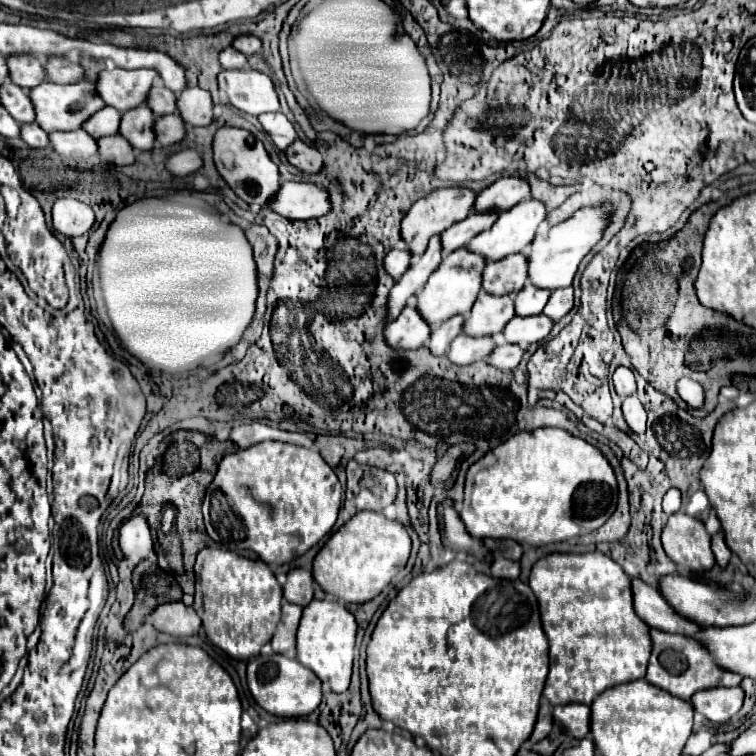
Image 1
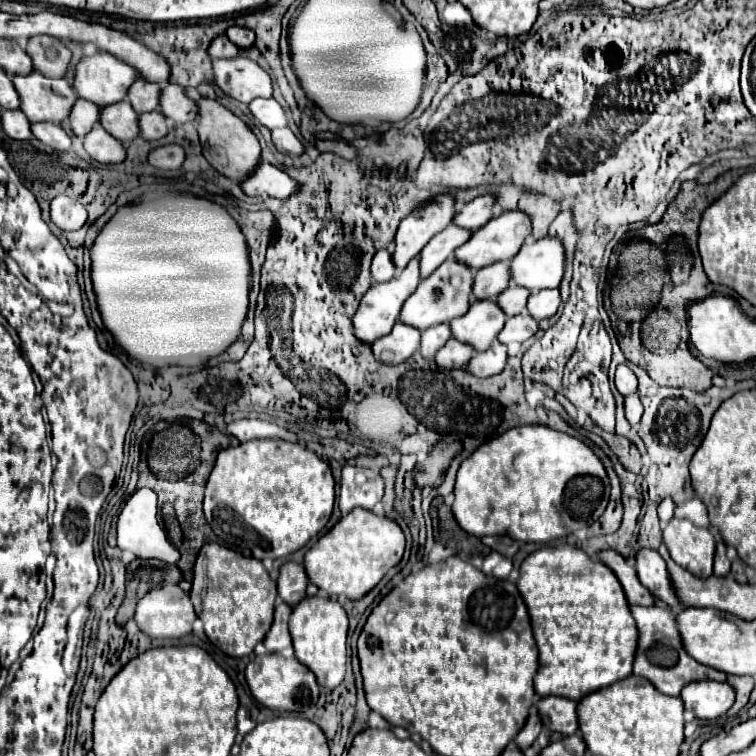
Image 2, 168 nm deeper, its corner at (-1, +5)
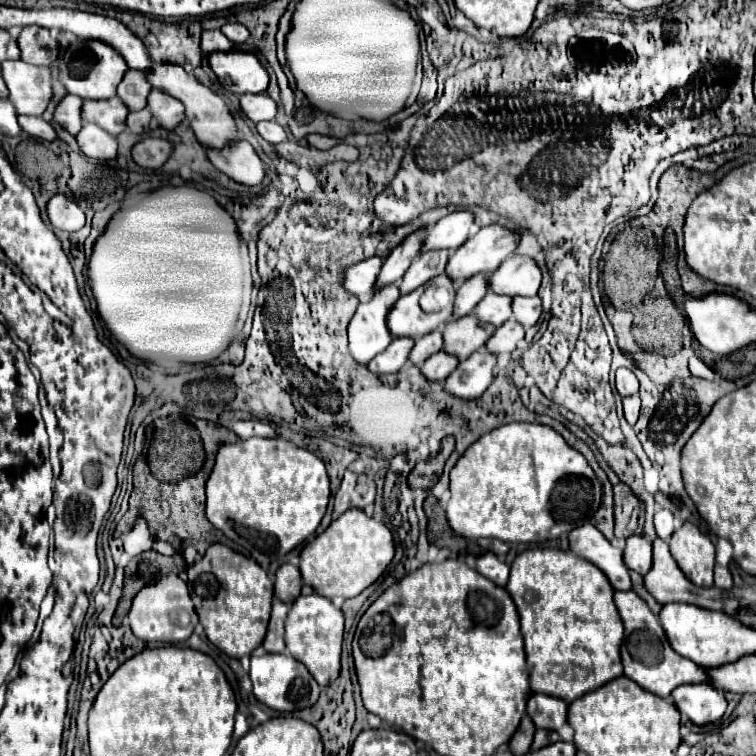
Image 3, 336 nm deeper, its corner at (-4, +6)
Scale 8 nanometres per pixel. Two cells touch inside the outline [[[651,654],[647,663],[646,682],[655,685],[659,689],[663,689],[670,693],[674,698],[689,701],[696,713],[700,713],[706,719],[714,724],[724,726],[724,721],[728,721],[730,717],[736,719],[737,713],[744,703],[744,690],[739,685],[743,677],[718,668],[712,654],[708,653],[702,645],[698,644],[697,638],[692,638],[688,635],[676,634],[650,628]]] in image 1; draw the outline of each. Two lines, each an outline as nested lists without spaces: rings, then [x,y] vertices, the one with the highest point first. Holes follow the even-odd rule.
[[[650,628],[651,654],[647,663],[646,682],[655,685],[659,689],[663,689],[670,693],[674,698],[689,701],[691,697],[698,691],[714,688],[714,687],[739,687],[743,677],[718,668],[712,654],[708,653],[702,645],[698,644],[697,638],[692,638],[688,635],[676,634]]]
[[[714,687],[696,692],[689,699],[696,713],[714,724],[724,726],[730,717],[736,719],[744,703],[744,690],[740,687]]]

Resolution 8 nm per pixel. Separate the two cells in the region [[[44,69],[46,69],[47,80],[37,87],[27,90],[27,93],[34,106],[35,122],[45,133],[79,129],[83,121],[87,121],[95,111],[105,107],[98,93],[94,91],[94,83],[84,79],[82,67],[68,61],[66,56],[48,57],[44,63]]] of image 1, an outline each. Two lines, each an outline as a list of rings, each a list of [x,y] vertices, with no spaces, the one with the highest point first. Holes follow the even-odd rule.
[[[51,56],[46,59],[44,63],[44,69],[47,77],[47,81],[51,81],[56,84],[72,84],[77,83],[78,80],[84,79],[84,71],[80,65],[68,61],[66,56]]]
[[[87,79],[66,85],[46,80],[37,87],[27,90],[27,93],[32,106],[34,106],[35,122],[48,134],[56,131],[67,132],[79,129],[83,121],[87,121],[95,111],[105,107],[98,93],[94,91],[94,83]]]

